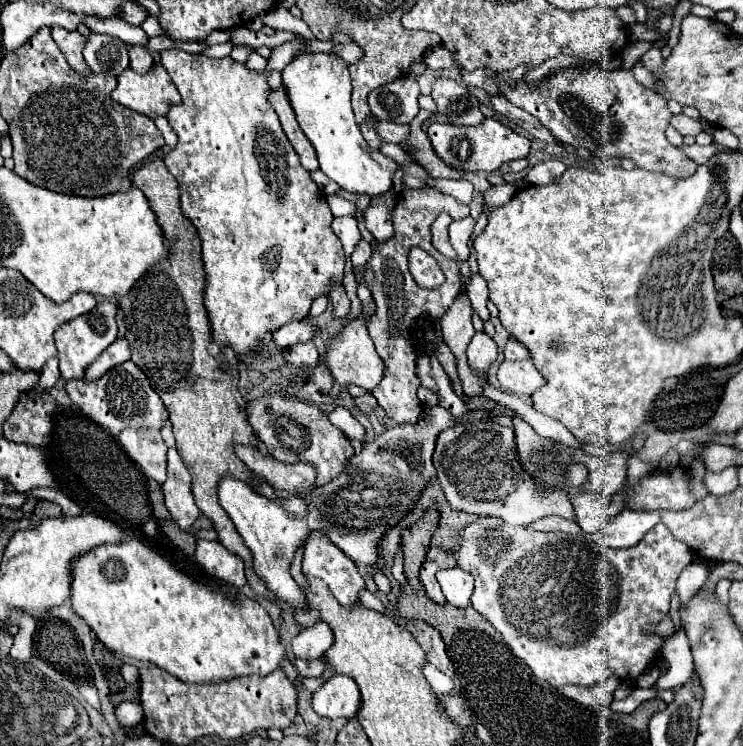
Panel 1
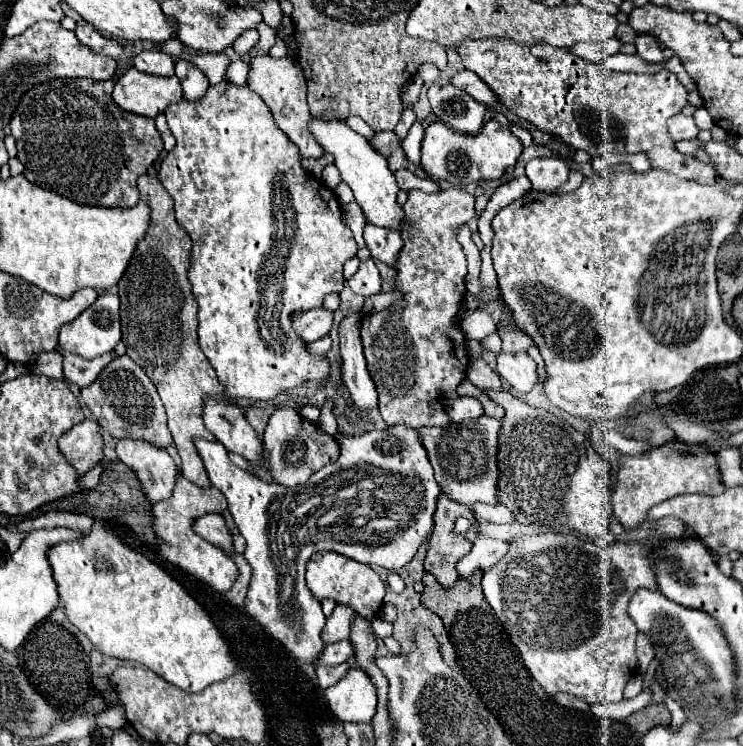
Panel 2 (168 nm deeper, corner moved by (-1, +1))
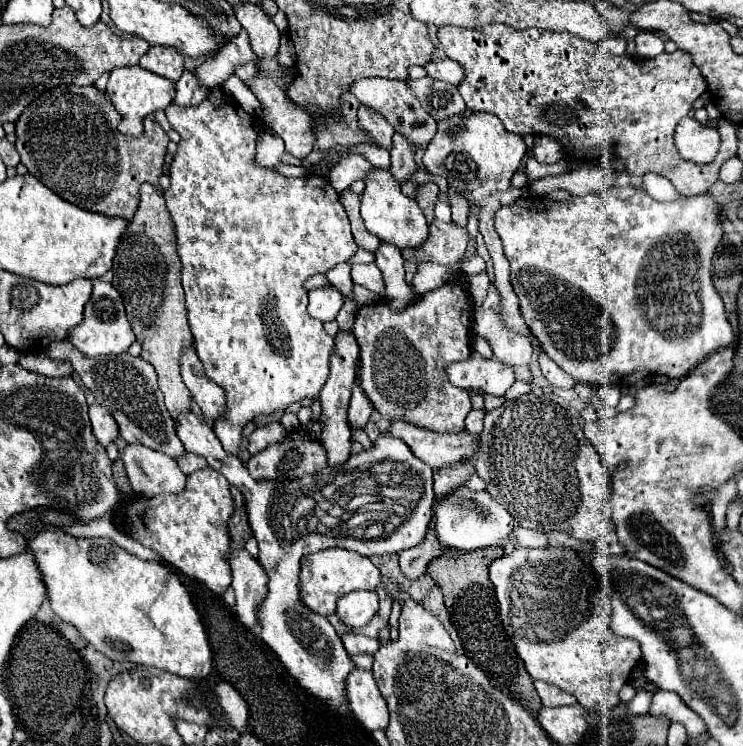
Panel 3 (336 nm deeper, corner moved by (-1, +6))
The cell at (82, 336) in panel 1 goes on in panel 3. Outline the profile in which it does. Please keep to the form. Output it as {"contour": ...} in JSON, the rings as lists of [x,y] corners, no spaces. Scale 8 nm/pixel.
{"contour":[[[93,280],[93,294],[91,294],[89,302],[85,304],[83,322],[79,326],[73,326],[73,330],[69,330],[67,340],[77,350],[81,350],[85,356],[121,354],[121,352],[125,352],[135,342],[135,336],[133,336],[131,326],[127,322],[127,314],[125,314],[123,300],[121,300],[119,292],[109,282]]]}

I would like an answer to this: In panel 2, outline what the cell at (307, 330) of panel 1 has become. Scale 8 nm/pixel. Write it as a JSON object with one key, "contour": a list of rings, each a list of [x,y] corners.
{"contour":[[[317,307],[317,309],[305,311],[305,313],[295,317],[293,327],[295,327],[297,333],[303,335],[303,339],[307,343],[313,343],[313,341],[325,337],[331,331],[331,327],[333,327],[333,313],[327,311],[325,307]]]}

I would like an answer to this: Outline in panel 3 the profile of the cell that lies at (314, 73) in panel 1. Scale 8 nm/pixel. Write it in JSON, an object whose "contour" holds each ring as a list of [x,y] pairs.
{"contour":[[[371,168],[365,174],[365,190],[361,194],[361,218],[367,230],[383,242],[391,242],[403,248],[415,248],[427,238],[427,220],[413,198],[407,198],[397,182],[393,182],[393,174],[387,168]]]}

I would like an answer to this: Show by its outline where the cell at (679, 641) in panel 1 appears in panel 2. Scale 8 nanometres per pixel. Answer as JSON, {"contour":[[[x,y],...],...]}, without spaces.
{"contour":[[[643,691],[633,699],[623,699],[619,703],[609,703],[609,705],[591,705],[591,713],[601,717],[601,719],[609,719],[609,721],[621,721],[633,713],[637,713],[641,707],[647,707],[651,703],[651,693]]]}

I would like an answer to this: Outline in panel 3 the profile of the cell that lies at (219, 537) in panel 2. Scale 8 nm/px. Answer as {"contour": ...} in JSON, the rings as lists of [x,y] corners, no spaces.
{"contour":[[[233,544],[229,548],[229,566],[233,576],[231,588],[237,596],[237,616],[247,628],[257,632],[257,604],[267,594],[267,574],[245,548]]]}

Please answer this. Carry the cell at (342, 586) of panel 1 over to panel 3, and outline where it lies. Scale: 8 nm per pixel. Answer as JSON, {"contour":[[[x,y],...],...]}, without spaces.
{"contour":[[[329,548],[315,554],[309,554],[301,560],[301,574],[299,574],[299,590],[303,602],[317,614],[329,616],[335,612],[335,602],[341,596],[347,596],[355,590],[375,590],[381,584],[379,568],[367,558],[351,550],[343,548]]]}

